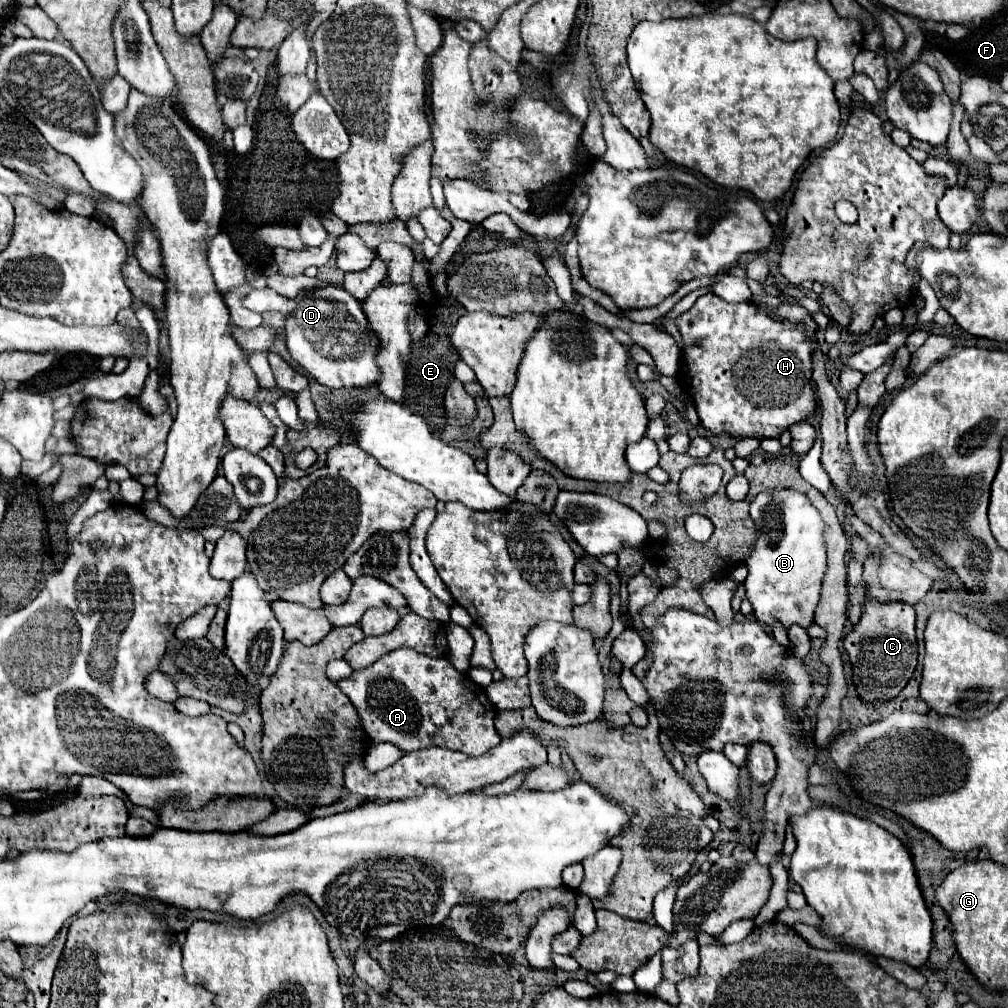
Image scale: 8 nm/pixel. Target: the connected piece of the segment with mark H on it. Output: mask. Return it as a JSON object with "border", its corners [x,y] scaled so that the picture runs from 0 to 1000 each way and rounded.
{"border":[[[698,292],[683,310],[671,313],[669,319],[681,343],[671,377],[687,395],[694,421],[706,431],[720,429],[730,435],[774,435],[774,431],[788,419],[806,415],[810,407],[810,393],[806,389],[806,339],[800,327],[790,323],[810,323],[810,319],[796,304],[776,302],[772,317],[762,313],[758,308],[748,306],[746,300],[722,302],[708,292]]]}

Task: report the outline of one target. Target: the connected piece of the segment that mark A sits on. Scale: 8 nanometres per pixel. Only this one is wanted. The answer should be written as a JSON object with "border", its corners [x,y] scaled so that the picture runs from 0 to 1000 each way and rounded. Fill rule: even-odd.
{"border":[[[397,643],[379,651],[367,663],[349,667],[349,671],[335,677],[335,683],[355,704],[359,722],[369,738],[387,736],[399,746],[442,740],[474,750],[498,734],[490,722],[492,704],[480,683],[470,681],[444,653],[427,653],[409,643]]]}

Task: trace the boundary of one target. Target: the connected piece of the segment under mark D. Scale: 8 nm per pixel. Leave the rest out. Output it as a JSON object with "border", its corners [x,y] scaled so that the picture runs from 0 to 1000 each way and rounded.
{"border":[[[323,284],[306,290],[298,290],[286,298],[268,286],[250,288],[242,296],[242,304],[250,310],[276,308],[284,313],[284,335],[288,353],[319,383],[325,385],[363,385],[377,379],[377,365],[373,353],[377,347],[377,335],[369,329],[359,302],[349,296],[341,286]]]}

